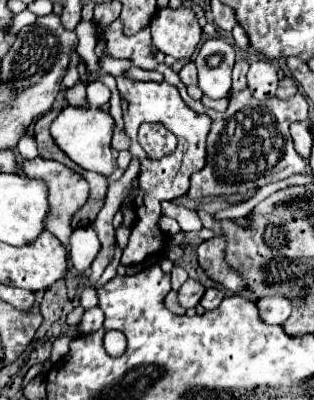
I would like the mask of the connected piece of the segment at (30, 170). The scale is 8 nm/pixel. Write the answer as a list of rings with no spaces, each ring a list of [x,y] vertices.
[[[34,158],[34,160],[24,160],[22,162],[22,172],[30,178],[42,178],[48,188],[50,188],[50,218],[46,218],[46,230],[52,232],[66,248],[68,248],[68,238],[72,234],[70,230],[70,218],[76,210],[82,208],[82,204],[88,200],[90,196],[90,186],[84,180],[82,174],[70,170],[68,166],[56,162],[56,160],[44,160],[44,158]]]

